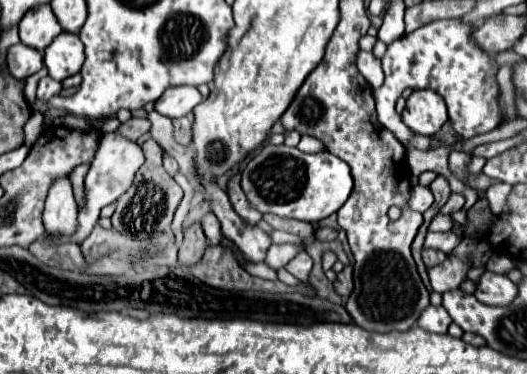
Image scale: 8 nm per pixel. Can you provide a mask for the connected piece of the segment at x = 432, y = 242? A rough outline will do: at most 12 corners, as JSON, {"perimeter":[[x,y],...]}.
{"perimeter":[[428,232],[424,248],[450,254],[460,236],[450,232]]}

